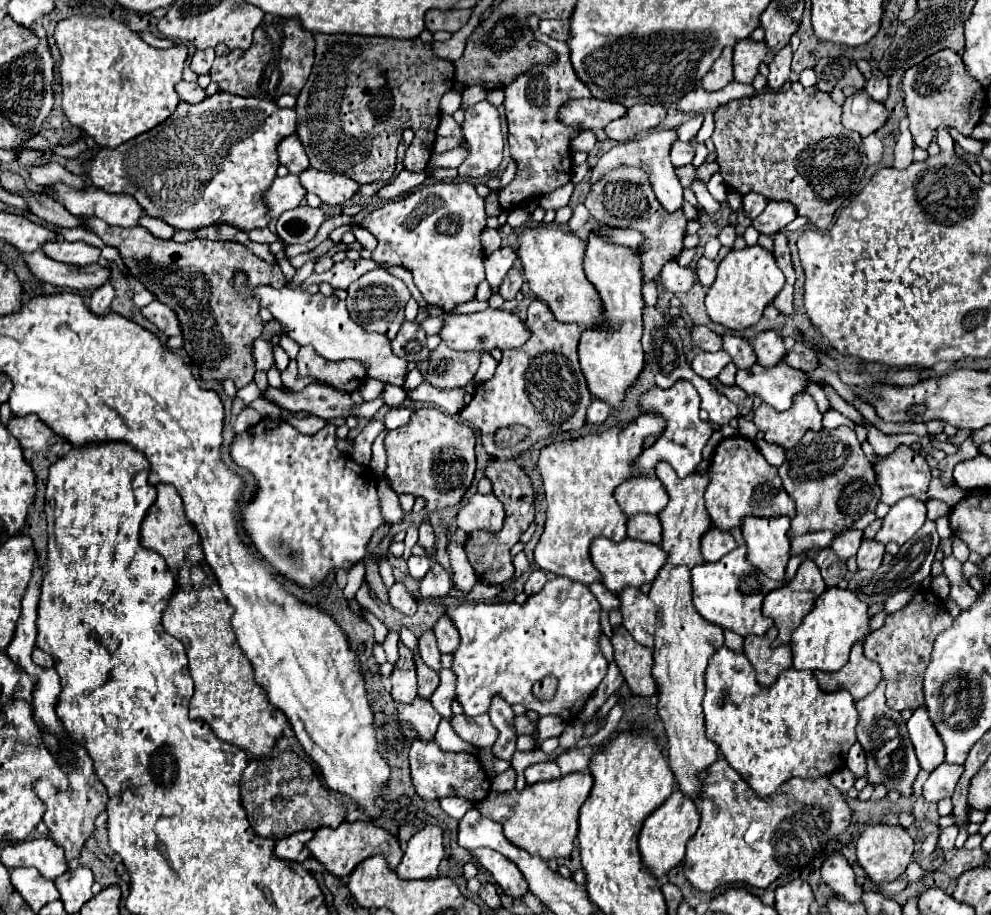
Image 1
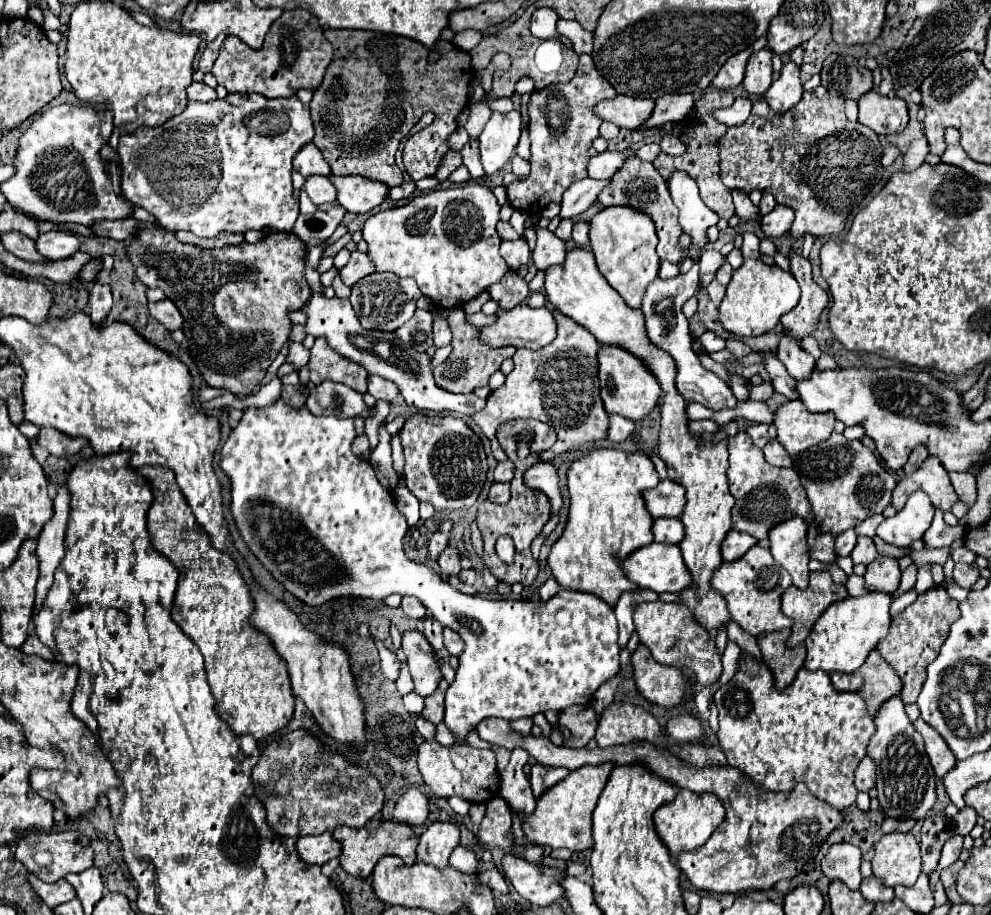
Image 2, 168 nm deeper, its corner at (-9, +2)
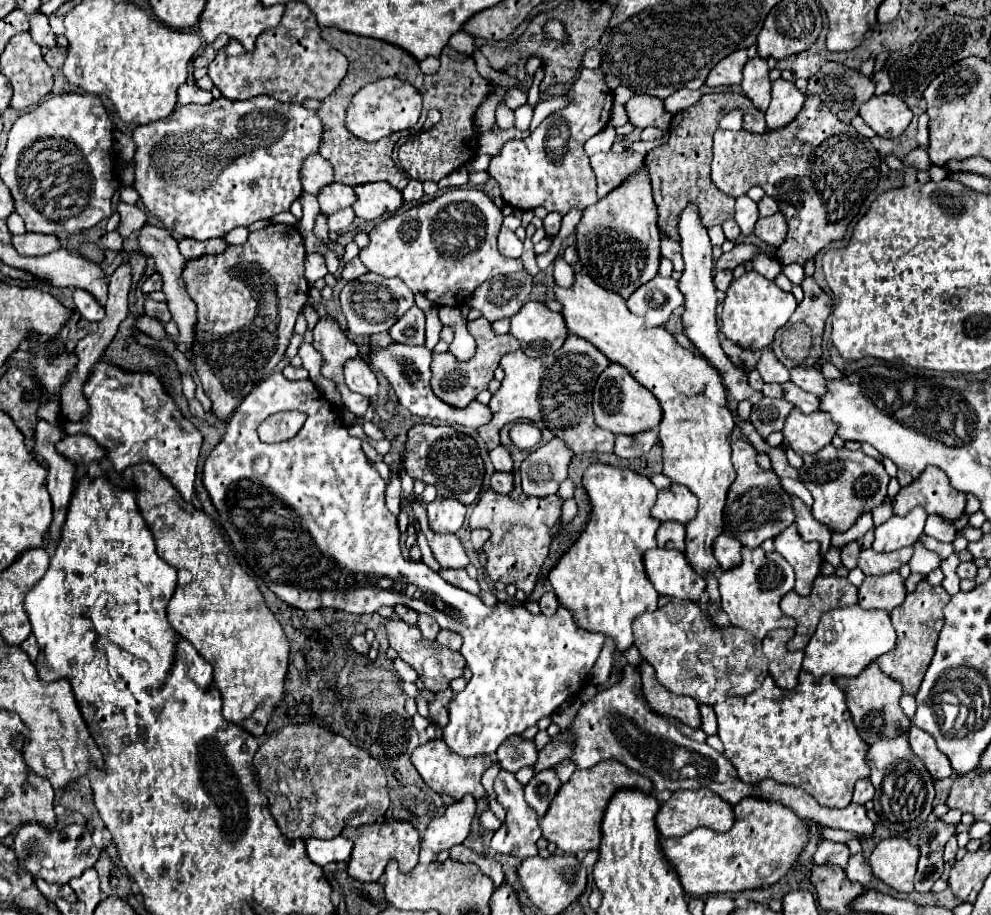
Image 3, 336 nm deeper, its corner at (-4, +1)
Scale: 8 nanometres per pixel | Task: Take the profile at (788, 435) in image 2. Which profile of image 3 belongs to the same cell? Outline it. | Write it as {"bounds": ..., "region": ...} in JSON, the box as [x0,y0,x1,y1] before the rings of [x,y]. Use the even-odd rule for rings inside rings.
{"bounds":[782,409,838,455],"region":[[[794,409],[788,415],[782,433],[798,455],[806,455],[806,453],[812,455],[832,441],[836,429],[838,429],[836,423],[824,411],[804,415],[800,409]]]}

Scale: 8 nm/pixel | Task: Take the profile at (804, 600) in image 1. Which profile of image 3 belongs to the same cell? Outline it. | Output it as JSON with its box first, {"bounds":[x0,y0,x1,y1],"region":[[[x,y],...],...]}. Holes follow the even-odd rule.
{"bounds":[780,575,858,651],"region":[[[818,575],[816,581],[814,581],[814,587],[812,587],[812,593],[808,597],[800,597],[796,591],[790,591],[788,595],[784,595],[780,607],[782,611],[796,619],[798,621],[798,627],[796,627],[796,635],[788,641],[788,651],[798,651],[798,649],[804,649],[810,641],[810,637],[814,635],[816,631],[816,625],[822,617],[822,613],[826,611],[832,611],[832,609],[838,609],[838,607],[848,607],[848,605],[856,605],[858,603],[858,589],[848,581],[848,579],[842,579],[842,577],[836,577],[836,575]]]}

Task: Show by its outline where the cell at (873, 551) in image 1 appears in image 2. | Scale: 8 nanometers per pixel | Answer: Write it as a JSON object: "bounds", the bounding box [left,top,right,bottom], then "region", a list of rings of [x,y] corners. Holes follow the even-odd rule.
{"bounds":[865,556,901,594],"region":[[[879,556],[879,558],[875,558],[875,560],[867,566],[865,584],[867,584],[871,590],[891,594],[891,592],[895,592],[897,586],[899,586],[899,576],[901,576],[901,570],[899,570],[897,560],[891,558],[891,556]]]}

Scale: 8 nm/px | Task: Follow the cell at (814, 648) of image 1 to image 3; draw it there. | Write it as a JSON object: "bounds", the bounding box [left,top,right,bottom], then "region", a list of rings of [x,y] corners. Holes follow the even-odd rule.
{"bounds":[804,605,896,677],"region":[[[860,605],[834,609],[822,615],[816,633],[804,649],[804,671],[814,677],[858,677],[864,667],[880,655],[890,653],[896,645],[896,631],[886,611],[864,611]]]}

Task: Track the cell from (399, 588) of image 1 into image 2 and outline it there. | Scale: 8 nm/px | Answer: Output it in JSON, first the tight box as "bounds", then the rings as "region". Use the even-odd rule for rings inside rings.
{"bounds":[401,596,425,620],"region":[[[405,596],[403,602],[401,602],[401,608],[403,612],[409,616],[409,618],[415,618],[415,620],[423,620],[425,618],[425,606],[421,602],[417,602],[417,598],[411,598],[411,596]]]}

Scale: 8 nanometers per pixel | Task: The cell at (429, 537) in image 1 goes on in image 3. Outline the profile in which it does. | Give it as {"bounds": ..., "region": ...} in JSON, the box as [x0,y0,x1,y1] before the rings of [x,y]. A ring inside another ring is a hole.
{"bounds":[404,425,484,505],"region":[[[414,425],[408,431],[406,451],[408,451],[408,459],[404,459],[404,469],[408,471],[408,475],[412,475],[412,479],[420,479],[428,485],[436,485],[440,497],[456,499],[462,501],[464,505],[476,501],[482,489],[484,463],[478,453],[478,445],[470,435],[450,425],[440,425],[440,427]]]}

